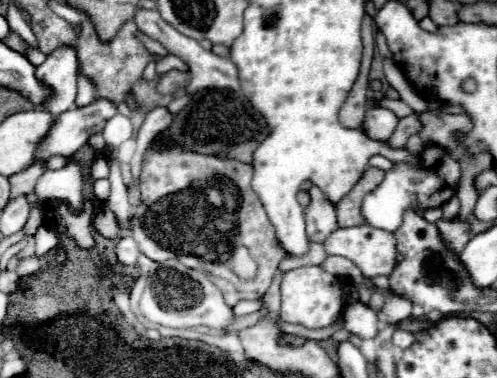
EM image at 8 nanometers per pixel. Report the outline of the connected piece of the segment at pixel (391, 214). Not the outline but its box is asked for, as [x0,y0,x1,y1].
[362,146,460,232]

